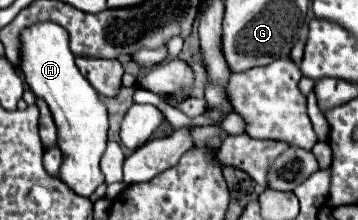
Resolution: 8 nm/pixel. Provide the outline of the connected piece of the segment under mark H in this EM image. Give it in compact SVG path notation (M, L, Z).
M43 22L25 28L23 36L23 66L21 72L37 98L43 98L53 114L59 130L59 148L63 152L63 168L59 178L79 196L89 198L101 184L103 174L99 170L101 156L107 144L107 108L99 100L99 94L85 80L75 64L75 56L69 50L69 32L59 24Z

